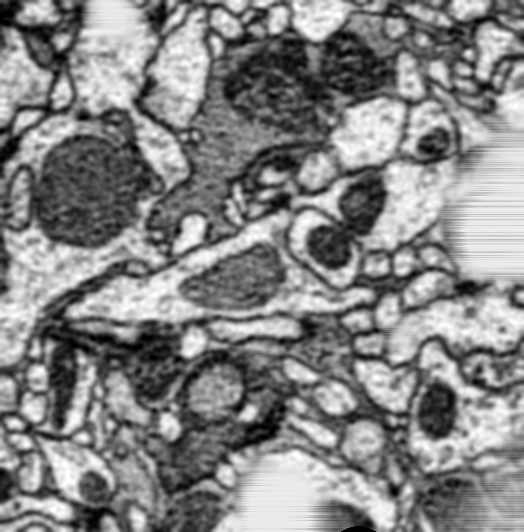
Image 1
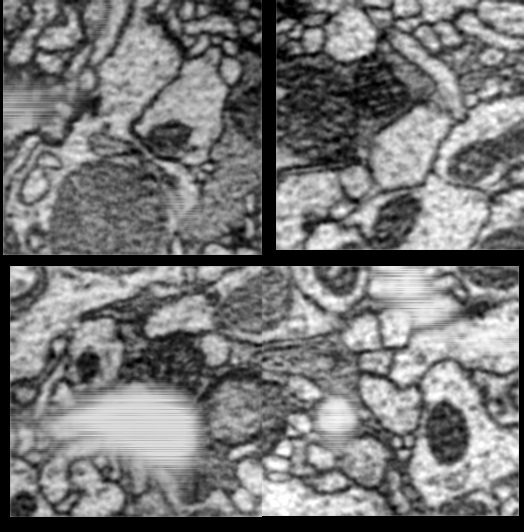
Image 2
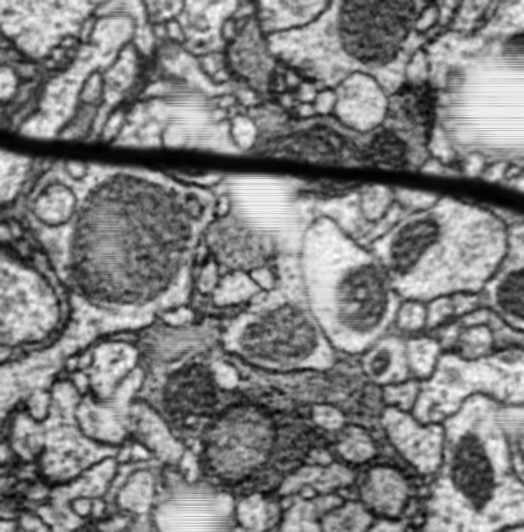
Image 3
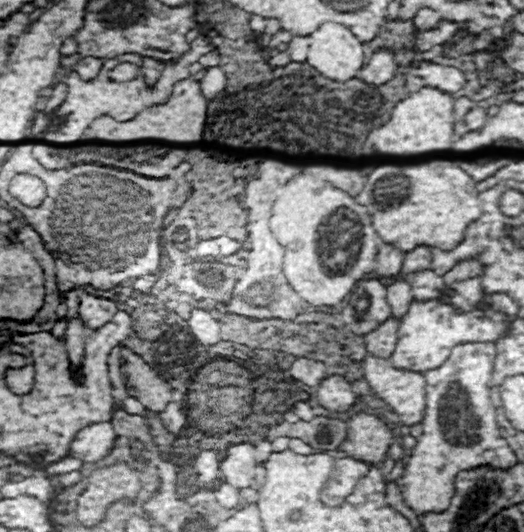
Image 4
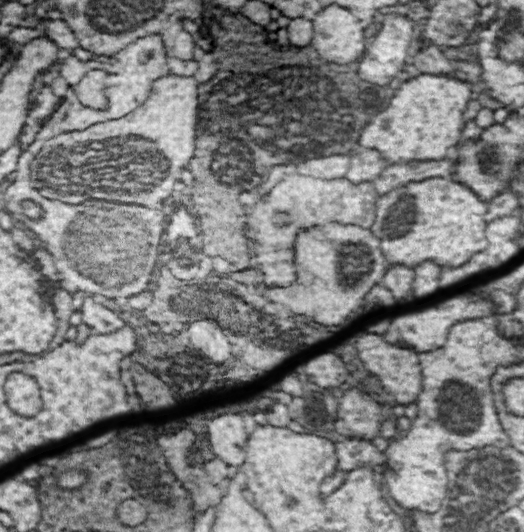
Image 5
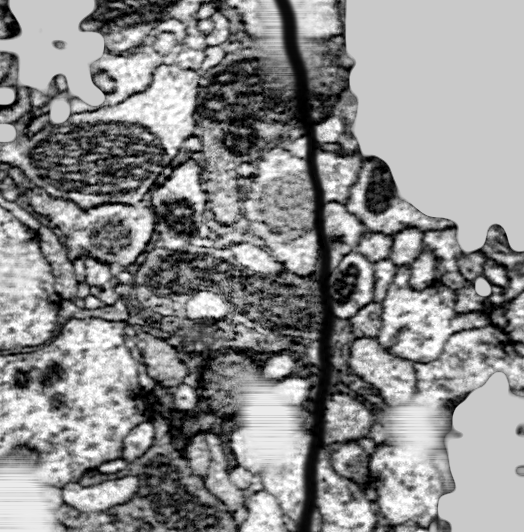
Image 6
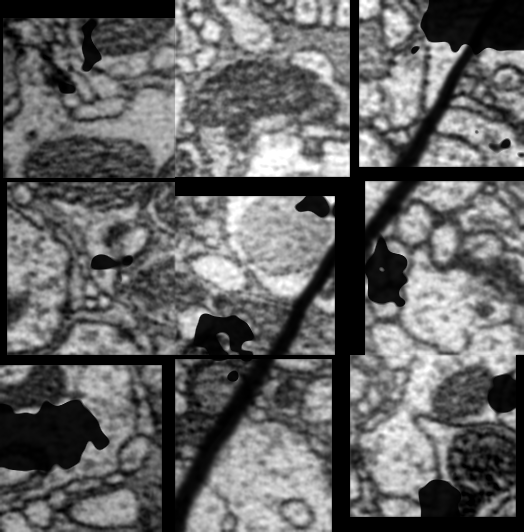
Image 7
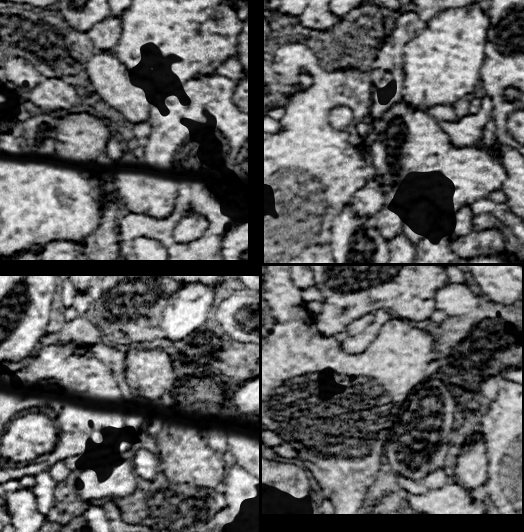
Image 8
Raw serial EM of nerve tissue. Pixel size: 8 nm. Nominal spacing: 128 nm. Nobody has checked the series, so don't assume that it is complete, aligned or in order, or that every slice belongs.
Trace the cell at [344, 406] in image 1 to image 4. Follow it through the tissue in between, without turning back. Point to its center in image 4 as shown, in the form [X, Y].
[335, 393]

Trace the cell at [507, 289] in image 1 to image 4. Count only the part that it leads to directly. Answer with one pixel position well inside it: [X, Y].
[431, 330]

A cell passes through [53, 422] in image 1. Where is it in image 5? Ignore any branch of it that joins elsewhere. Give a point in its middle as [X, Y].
[102, 321]

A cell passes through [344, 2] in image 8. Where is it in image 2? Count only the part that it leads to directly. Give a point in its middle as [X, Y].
[349, 37]

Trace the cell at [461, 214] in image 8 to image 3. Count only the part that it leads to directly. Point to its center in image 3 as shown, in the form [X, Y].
[448, 335]

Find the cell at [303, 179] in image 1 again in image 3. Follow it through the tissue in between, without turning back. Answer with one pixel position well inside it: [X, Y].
[376, 201]

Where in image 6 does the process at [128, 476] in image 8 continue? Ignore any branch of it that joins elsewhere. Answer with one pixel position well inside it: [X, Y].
[98, 497]

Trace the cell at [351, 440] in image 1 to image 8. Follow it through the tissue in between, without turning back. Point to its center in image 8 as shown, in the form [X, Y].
[81, 138]

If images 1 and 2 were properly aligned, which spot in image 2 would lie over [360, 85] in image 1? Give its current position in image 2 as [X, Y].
[392, 117]

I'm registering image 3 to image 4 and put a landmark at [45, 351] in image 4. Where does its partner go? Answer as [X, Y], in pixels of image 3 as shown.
[63, 386]

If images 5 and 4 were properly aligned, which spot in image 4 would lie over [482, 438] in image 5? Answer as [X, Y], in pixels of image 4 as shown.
[488, 444]

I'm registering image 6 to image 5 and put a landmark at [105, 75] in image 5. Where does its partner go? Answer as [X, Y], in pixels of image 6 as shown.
[113, 66]

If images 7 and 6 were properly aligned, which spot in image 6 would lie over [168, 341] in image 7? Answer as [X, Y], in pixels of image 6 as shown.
[154, 327]

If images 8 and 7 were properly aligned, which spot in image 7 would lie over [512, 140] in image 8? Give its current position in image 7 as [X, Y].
[505, 119]

